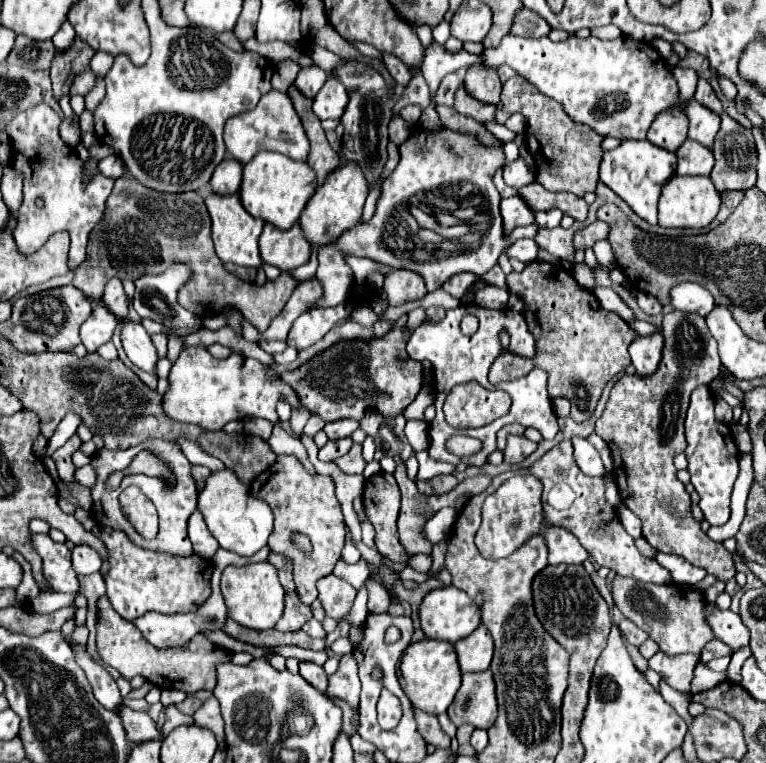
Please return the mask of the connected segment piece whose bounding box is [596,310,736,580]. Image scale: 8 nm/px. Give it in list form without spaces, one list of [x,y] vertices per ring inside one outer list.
[[[668,312],[662,320],[664,350],[658,370],[640,376],[624,374],[610,392],[604,414],[596,420],[596,434],[610,446],[614,480],[620,500],[642,520],[642,536],[656,550],[678,554],[690,564],[730,580],[736,574],[732,554],[712,542],[690,512],[690,494],[676,476],[674,456],[686,450],[684,418],[690,394],[696,386],[710,384],[720,372],[716,340],[708,332],[702,316],[688,312]]]

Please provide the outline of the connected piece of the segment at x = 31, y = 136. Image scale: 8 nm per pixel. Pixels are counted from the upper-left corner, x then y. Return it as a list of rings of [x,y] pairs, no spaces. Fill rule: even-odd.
[[[38,104],[6,124],[8,136],[14,146],[12,168],[24,174],[24,200],[18,210],[18,226],[14,230],[14,240],[18,250],[28,256],[36,252],[46,240],[60,230],[70,234],[70,270],[76,268],[86,256],[88,234],[94,224],[102,218],[104,202],[112,192],[114,180],[106,176],[96,176],[88,186],[82,186],[82,160],[76,152],[72,152],[58,136],[60,116],[48,106]],[[36,198],[44,200],[44,208],[36,206]]]

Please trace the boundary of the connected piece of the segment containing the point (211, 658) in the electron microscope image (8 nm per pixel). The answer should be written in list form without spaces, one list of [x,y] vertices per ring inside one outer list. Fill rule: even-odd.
[[[106,596],[98,602],[100,620],[98,620],[98,654],[104,664],[116,668],[126,680],[132,676],[144,676],[148,682],[158,684],[160,688],[176,688],[184,690],[186,694],[194,694],[198,690],[214,690],[216,686],[216,664],[230,662],[230,650],[210,644],[202,634],[196,634],[188,644],[180,648],[164,648],[158,650],[150,646],[140,630],[122,616],[116,616],[110,600]]]

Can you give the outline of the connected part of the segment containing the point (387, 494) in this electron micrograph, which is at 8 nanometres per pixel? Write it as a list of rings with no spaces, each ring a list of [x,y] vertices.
[[[380,472],[366,480],[364,484],[364,508],[368,520],[376,528],[376,548],[390,562],[406,564],[410,556],[404,556],[404,548],[400,548],[396,518],[400,510],[400,488],[392,474]]]

